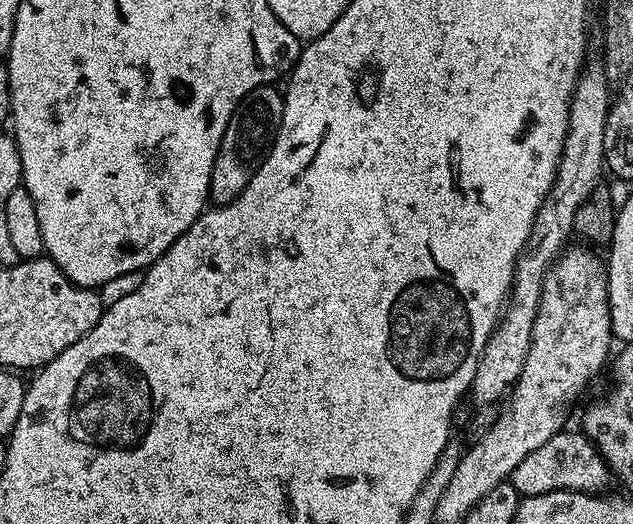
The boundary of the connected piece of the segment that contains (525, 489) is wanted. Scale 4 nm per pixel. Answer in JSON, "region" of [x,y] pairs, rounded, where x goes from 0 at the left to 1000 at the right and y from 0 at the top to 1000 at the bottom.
{"region":[[[888,819],[885,828],[870,832],[864,847],[845,855],[834,870],[820,878],[820,887],[807,908],[810,929],[825,950],[858,947],[858,939],[921,939],[923,943],[949,943],[965,922],[962,887],[956,884],[949,865],[938,855],[934,840],[910,819]]]}

